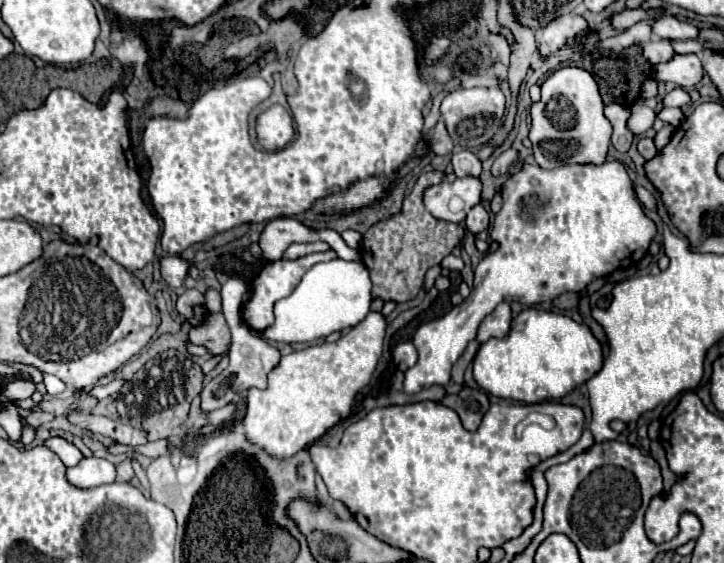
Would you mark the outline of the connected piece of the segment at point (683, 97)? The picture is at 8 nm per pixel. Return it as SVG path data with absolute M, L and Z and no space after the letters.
M674 88L674 90L668 92L666 98L664 98L664 106L684 108L684 106L688 106L688 104L690 104L690 96L688 96L688 92L682 90L682 88Z

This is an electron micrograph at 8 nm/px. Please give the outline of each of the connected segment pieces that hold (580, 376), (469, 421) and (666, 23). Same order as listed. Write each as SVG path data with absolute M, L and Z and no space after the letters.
M526 308L512 320L508 338L500 338L500 340L490 338L480 346L474 358L472 372L476 384L488 394L494 394L498 398L512 398L520 402L544 402L544 400L560 400L574 386L588 382L594 374L600 372L602 362L604 362L602 346L584 324L576 324L572 318L562 314L554 314L538 308Z
M470 388L460 390L460 394L448 394L442 400L442 404L452 408L460 416L462 426L470 432L474 432L480 426L482 416L488 412L490 406L482 390L470 390Z
M664 16L662 20L658 20L654 24L654 36L658 38L674 38L674 40L688 40L688 38L696 38L698 36L698 28L688 24L688 22L680 22L674 16Z

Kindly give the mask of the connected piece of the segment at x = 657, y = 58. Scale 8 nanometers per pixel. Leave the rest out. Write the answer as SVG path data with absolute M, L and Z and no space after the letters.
M650 40L644 44L644 58L650 64L662 64L662 62L670 62L674 58L672 46L668 44L668 40Z

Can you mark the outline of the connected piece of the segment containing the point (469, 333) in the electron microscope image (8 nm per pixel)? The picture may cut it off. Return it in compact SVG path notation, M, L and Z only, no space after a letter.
M608 160L608 162L604 162L602 166L592 166L592 164L586 164L586 166L574 164L574 166L570 166L570 164L568 164L568 166L558 166L558 168L554 168L554 170L544 170L544 168L540 168L538 164L524 164L524 168L522 168L520 172L516 172L508 182L504 182L504 194L502 194L502 198L504 198L502 210L496 214L496 224L492 226L492 232L490 232L490 234L492 234L492 240L496 240L496 242L500 244L500 248L498 248L496 252L486 254L484 260L478 264L478 268L476 268L476 278L474 278L474 288L472 288L470 296L468 296L460 306L454 306L446 316L442 316L442 318L438 318L438 320L432 320L432 322L426 322L426 324L422 324L422 326L416 330L412 342L414 342L416 350L418 350L418 362L416 362L412 368L406 370L406 378L404 378L404 392L406 392L406 394L420 392L422 388L428 388L428 386L434 386L434 384L440 384L440 386L448 384L448 382L450 382L452 364L460 358L460 354L464 352L464 348L468 346L468 342L476 338L476 328L478 328L480 320L482 320L484 316L488 316L500 302L506 302L506 300L512 302L512 300L514 300L514 302L532 306L532 304L540 304L540 302L550 302L550 300L558 298L558 296L564 294L564 292L580 292L580 290L584 290L592 280L596 280L596 278L600 278L600 276L604 276L604 274L612 274L614 270L620 268L620 264L628 264L628 260L634 258L636 250L638 250L638 262L640 262L642 256L648 252L650 242L652 242L652 238L654 238L654 234L656 234L654 222L644 214L644 208L642 208L642 204L640 204L638 198L636 198L634 182L630 180L626 168L624 168L618 160Z

